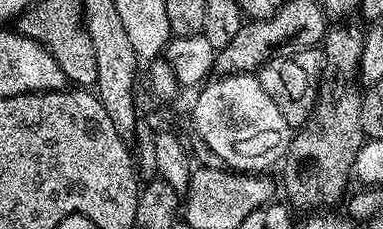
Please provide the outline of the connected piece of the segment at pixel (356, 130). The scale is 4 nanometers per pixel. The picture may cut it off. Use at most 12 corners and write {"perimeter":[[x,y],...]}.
{"perimeter":[[332,25],[319,98],[281,162],[286,201],[329,208],[362,127],[364,27]]}

